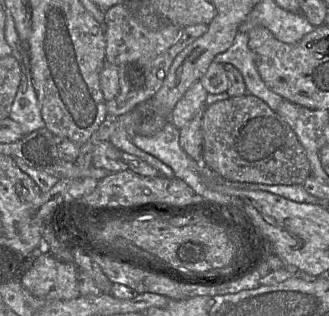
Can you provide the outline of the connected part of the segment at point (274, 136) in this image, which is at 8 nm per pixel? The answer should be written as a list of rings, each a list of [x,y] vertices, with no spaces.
[[[249,93],[207,105],[202,134],[202,163],[228,181],[302,185],[311,175],[306,150],[289,124],[263,100]]]

